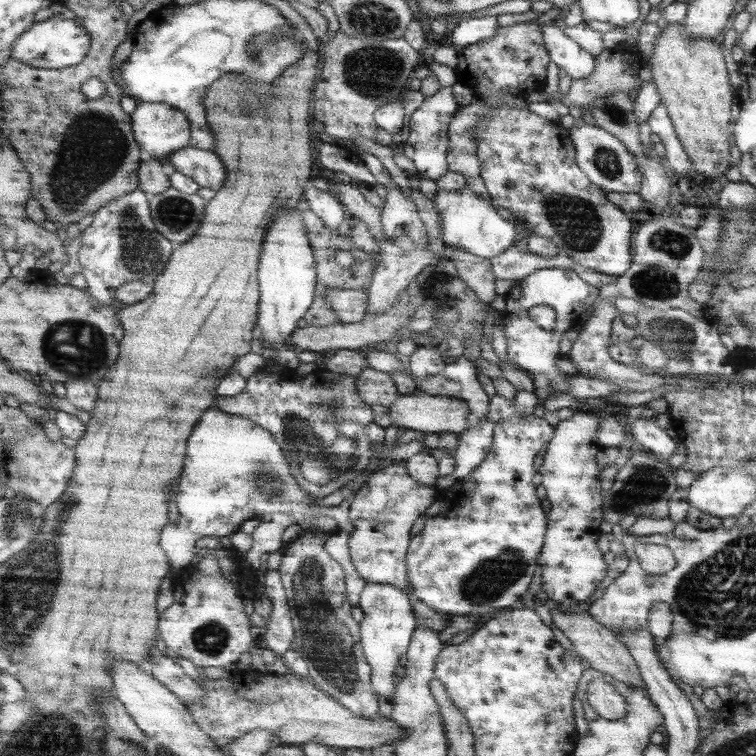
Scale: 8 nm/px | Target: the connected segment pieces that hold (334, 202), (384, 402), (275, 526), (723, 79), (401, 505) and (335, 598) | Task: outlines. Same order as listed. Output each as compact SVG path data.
M313 186L306 190L305 198L309 201L309 207L329 230L337 231L337 226L344 218L348 218L338 197L332 191L320 190Z
M367 367L361 369L355 378L358 395L369 406L389 409L399 396L392 377L384 372Z
M277 512L270 522L261 522L257 528L252 532L254 542L252 548L246 554L247 562L253 569L259 570L261 566L261 556L263 554L281 550L283 544L283 532L295 523L295 518L283 512Z
M661 22L659 36L655 38L655 44L653 44L653 52L645 61L651 70L651 80L659 93L660 103L665 107L673 130L688 156L691 168L699 175L703 174L705 178L720 181L722 181L725 170L729 170L731 136L727 136L727 126L731 126L732 123L729 110L732 101L735 100L733 89L729 85L721 47L719 40L689 38L683 26Z
M388 463L371 471L348 507L347 518L353 531L348 533L346 544L357 575L365 582L395 586L410 596L405 569L405 554L412 538L409 529L436 497L437 489L415 482L403 464Z
M302 531L301 536L283 549L279 572L289 598L296 630L291 650L297 650L309 665L307 678L361 718L378 714L377 694L372 690L371 668L360 645L358 623L352 619L351 606L345 599L343 571L325 552L325 540L332 532Z

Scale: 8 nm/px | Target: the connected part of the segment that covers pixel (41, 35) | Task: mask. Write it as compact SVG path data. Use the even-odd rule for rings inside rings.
M53 15L47 20L35 22L21 38L17 38L17 42L13 44L12 59L19 60L33 68L68 69L84 62L91 46L91 35L83 24L79 25L75 22L75 18L65 19Z

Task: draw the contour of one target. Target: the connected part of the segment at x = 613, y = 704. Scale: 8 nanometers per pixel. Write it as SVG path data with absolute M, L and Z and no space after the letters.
M591 679L586 686L585 700L595 714L607 720L617 720L625 716L625 698L617 693L613 685L603 679Z

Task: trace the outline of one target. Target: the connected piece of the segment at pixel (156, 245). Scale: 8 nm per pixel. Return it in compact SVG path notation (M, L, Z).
M141 188L125 194L93 214L93 220L81 236L78 260L81 268L100 277L108 289L140 281L154 287L168 268L175 252L171 240L158 232L150 209L149 195Z

